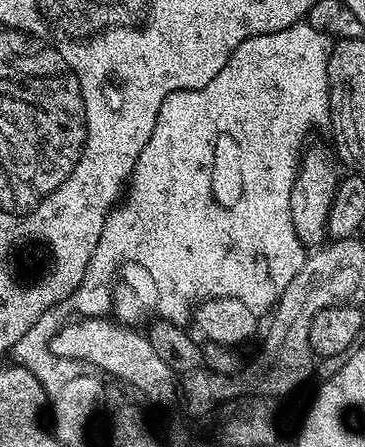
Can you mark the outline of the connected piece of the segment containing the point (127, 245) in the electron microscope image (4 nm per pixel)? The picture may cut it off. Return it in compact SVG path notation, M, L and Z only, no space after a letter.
M297 22L290 28L284 28L279 32L252 36L235 49L230 60L220 70L215 79L204 88L190 88L168 94L160 106L160 114L156 114L156 126L152 130L152 138L140 150L140 158L136 162L134 172L128 181L128 191L124 199L117 206L111 208L110 217L106 219L106 225L102 231L100 242L90 259L88 270L83 280L90 284L98 284L102 288L102 296L98 296L98 304L112 304L112 293L115 291L114 271L121 264L135 264L146 271L154 292L158 295L158 316L169 317L169 312L178 312L182 320L189 321L199 301L207 297L227 296L240 299L241 302L253 310L260 308L273 309L278 301L289 293L289 282L296 274L300 273L308 255L308 248L300 242L296 234L296 226L292 226L292 210L290 199L292 198L292 186L298 173L298 165L302 158L304 145L307 143L306 135L313 130L314 124L327 119L330 111L330 83L328 82L328 62L332 47L331 37L325 36L320 30L316 30L311 24Z

